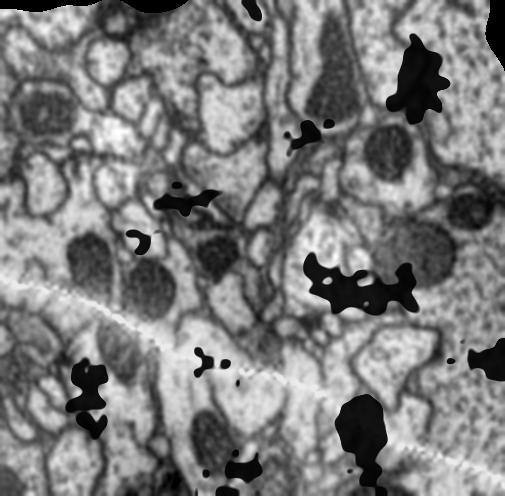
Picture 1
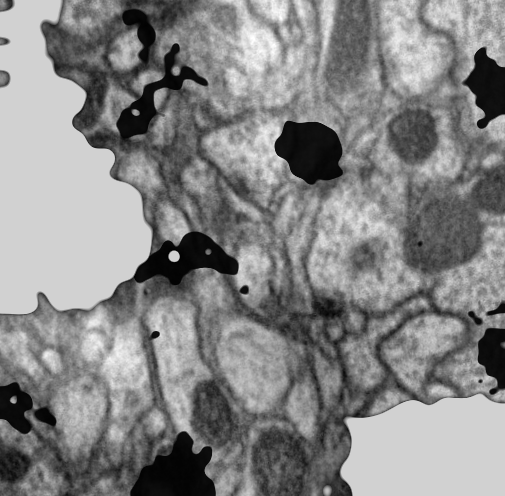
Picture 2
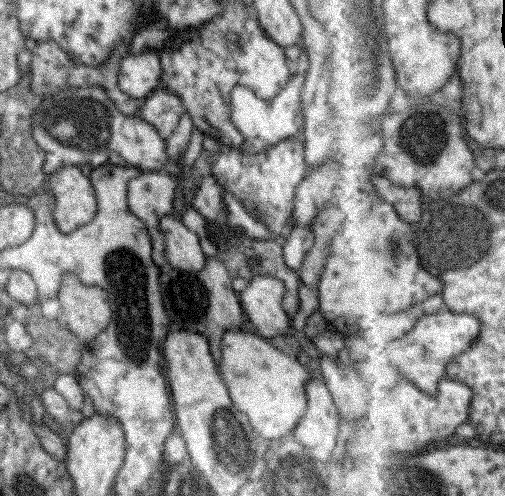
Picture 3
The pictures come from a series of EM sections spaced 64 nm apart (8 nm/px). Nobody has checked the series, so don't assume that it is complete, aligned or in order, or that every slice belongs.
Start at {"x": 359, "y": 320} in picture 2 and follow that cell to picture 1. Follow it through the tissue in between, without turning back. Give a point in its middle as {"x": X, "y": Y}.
{"x": 334, "y": 325}

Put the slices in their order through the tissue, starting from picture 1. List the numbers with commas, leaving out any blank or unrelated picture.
1, 3, 2

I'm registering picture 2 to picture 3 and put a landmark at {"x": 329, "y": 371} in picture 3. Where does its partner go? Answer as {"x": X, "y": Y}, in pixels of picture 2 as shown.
{"x": 313, "y": 348}

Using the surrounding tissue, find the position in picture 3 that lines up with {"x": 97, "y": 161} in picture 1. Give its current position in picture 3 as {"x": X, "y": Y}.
{"x": 130, "y": 172}

